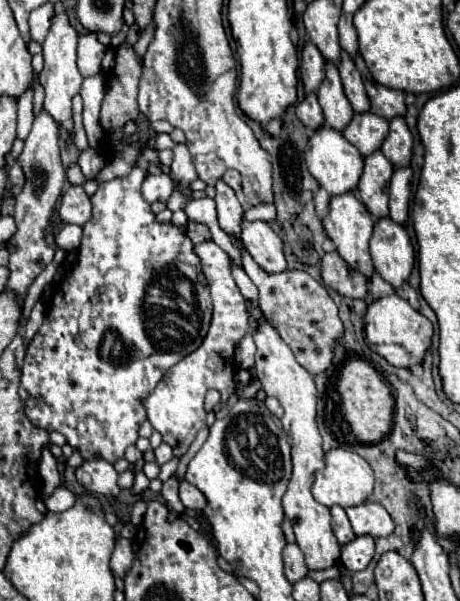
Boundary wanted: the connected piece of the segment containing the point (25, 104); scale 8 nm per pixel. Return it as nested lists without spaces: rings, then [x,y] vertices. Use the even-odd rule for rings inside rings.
[[[35,72],[33,74],[33,82],[31,86],[19,96],[19,122],[17,122],[17,138],[25,140],[29,130],[31,130],[31,124],[33,124],[33,92],[35,92],[35,86],[39,84],[39,74]]]

